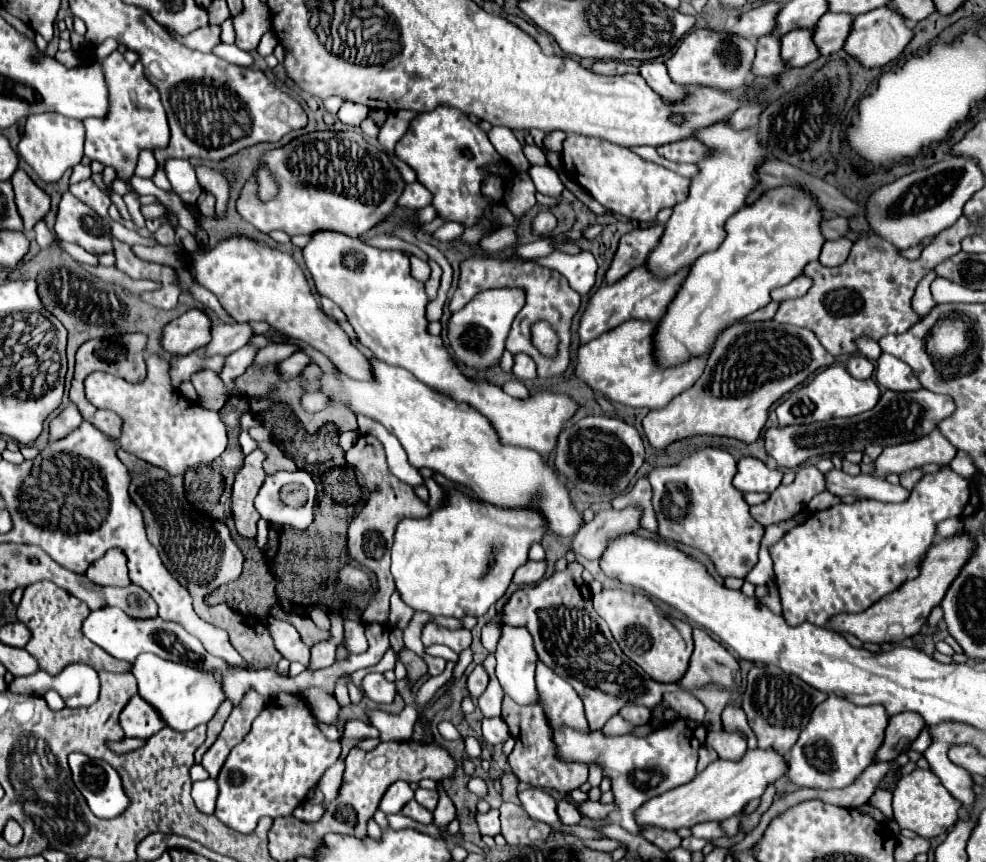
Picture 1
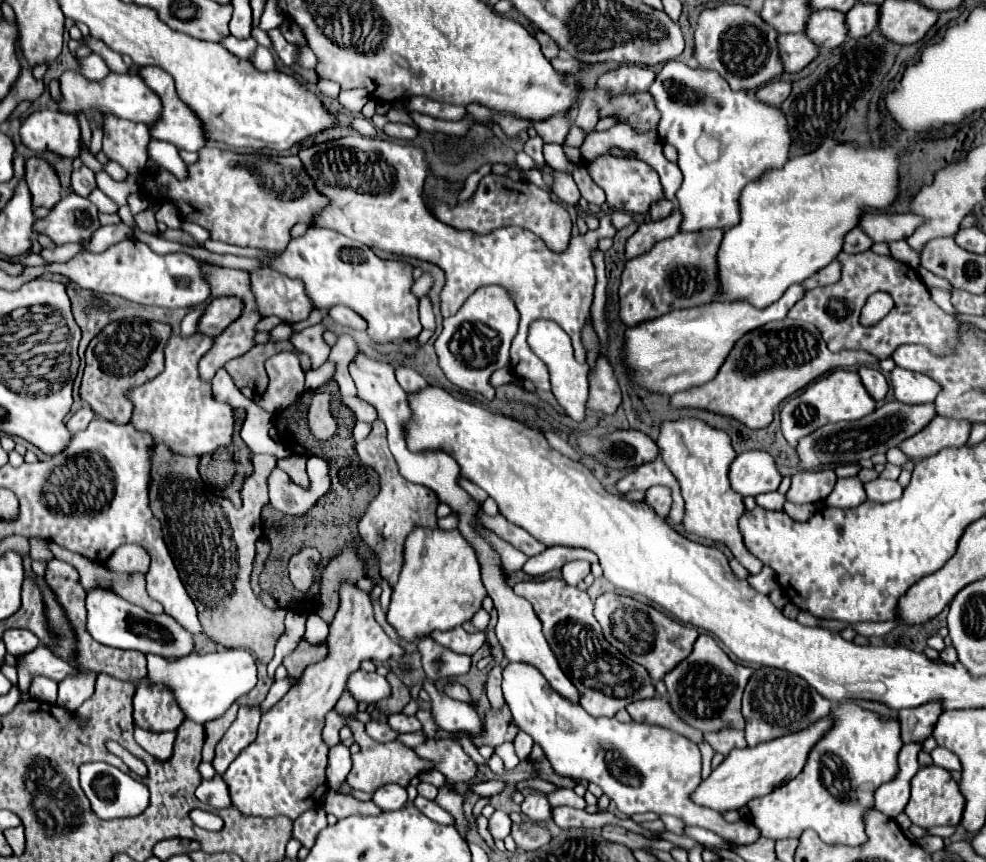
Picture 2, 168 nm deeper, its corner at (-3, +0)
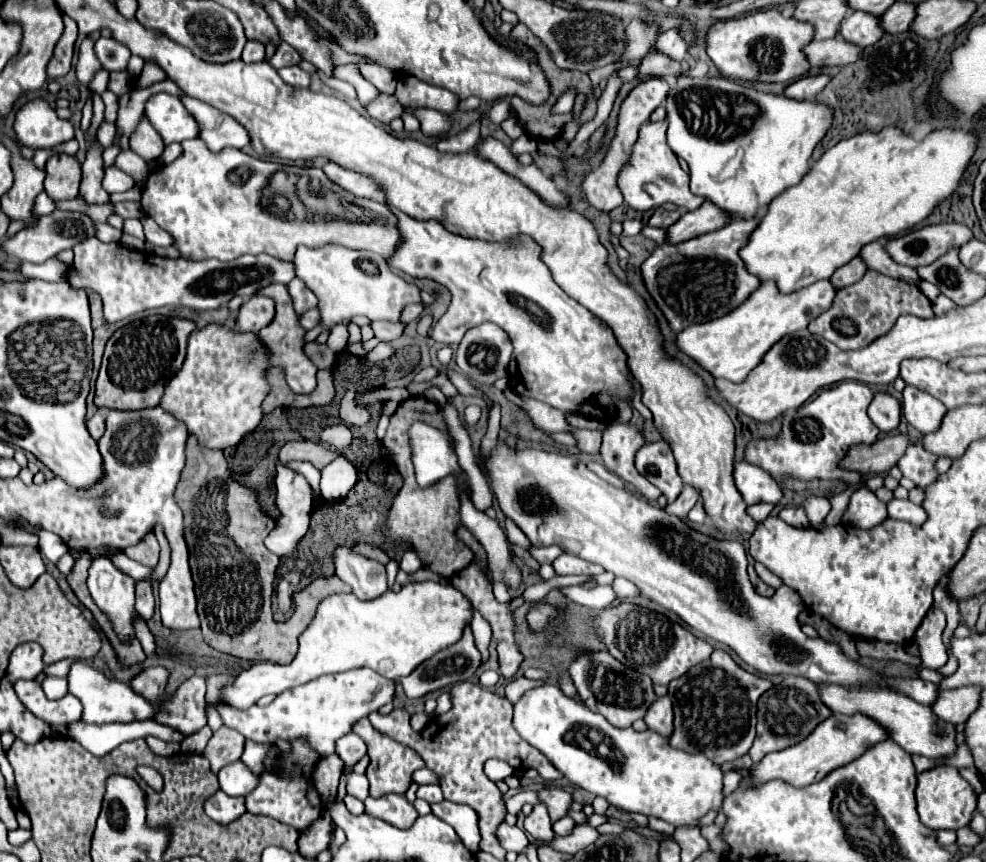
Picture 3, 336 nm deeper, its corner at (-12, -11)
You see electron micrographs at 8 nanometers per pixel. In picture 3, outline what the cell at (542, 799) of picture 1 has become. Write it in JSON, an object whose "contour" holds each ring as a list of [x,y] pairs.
{"contour":[[[536,804],[534,810],[530,812],[530,816],[526,816],[524,820],[524,830],[536,840],[536,842],[548,842],[554,838],[552,832],[552,822],[548,816],[548,810],[544,804]]]}

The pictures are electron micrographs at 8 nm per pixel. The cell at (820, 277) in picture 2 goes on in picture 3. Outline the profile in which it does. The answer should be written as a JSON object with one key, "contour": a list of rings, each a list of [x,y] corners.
{"contour":[[[856,256],[856,258],[852,258],[852,262],[850,264],[844,264],[842,268],[838,268],[834,274],[832,274],[832,282],[834,282],[834,286],[840,290],[840,288],[844,288],[844,286],[850,286],[850,284],[854,284],[854,282],[858,282],[864,274],[866,274],[866,264],[864,264],[864,260],[860,258],[860,256]]]}

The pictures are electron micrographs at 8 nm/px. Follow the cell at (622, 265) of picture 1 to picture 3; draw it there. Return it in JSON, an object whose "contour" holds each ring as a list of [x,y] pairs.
{"contour":[[[704,202],[698,210],[692,210],[692,212],[686,212],[684,216],[680,216],[680,220],[676,224],[672,224],[668,228],[668,234],[670,234],[670,244],[678,244],[678,242],[686,242],[690,238],[696,238],[700,234],[706,234],[706,232],[714,232],[722,226],[726,226],[728,222],[732,222],[732,216],[718,208],[716,204],[712,202]]]}

